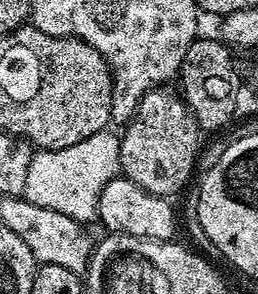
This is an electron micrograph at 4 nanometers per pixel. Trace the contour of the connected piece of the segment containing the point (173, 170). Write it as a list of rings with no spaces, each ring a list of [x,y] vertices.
[[[154,87],[139,101],[132,120],[124,124],[121,140],[121,169],[124,178],[135,181],[147,193],[173,197],[185,187],[197,163],[199,128],[189,106],[176,90]]]

